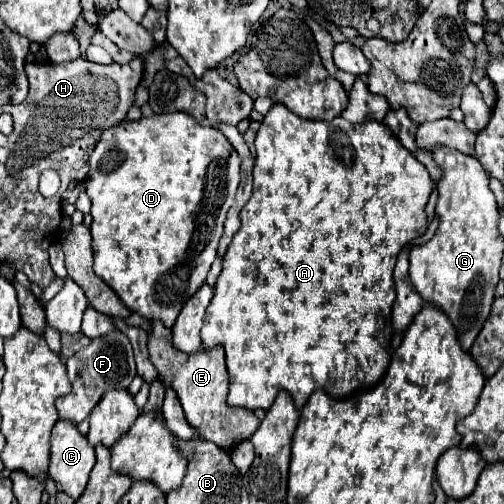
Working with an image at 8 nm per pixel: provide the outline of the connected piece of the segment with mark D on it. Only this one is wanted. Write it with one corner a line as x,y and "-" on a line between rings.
171,112
171,114
153,114
151,118
141,118
137,122
121,122
119,126
109,128
99,144
95,146
91,158
89,158
89,178
85,178
85,188
87,194
91,198
91,236
93,236
93,256
95,256
95,264
93,270
95,274
115,290
115,294
121,298
121,302
135,314
143,316
145,320
161,320
167,328
173,328
181,308
185,306
185,302
203,286
205,276
215,260
217,254
217,244
219,238
223,236
223,224
225,224
225,216
227,210
233,206
235,202
235,190
239,186
241,174
239,174
239,166
241,166
241,158
237,154
237,150
231,146
231,142
227,142
227,138
223,138
223,134
219,134
217,128
211,126
201,126
195,118
191,118
185,112

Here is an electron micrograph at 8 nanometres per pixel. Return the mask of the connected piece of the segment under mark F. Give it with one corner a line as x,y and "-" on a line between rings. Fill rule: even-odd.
113,330
103,338
91,340
87,348
73,354
67,360
67,370
69,370
69,380
73,384
73,392
59,398
55,406
61,418
67,418
79,424
91,414
91,408
99,404
99,398
103,398
107,390
125,390
135,378
135,360
133,360
131,342
123,332

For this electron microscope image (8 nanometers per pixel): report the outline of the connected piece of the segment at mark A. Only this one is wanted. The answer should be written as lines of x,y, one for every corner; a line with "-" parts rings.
275,104
255,138
255,186
253,196
241,210
241,228
231,240
231,246
223,258
223,270
215,284
215,294
211,304
205,312
205,322
201,328
201,344
203,350
211,350
215,346
223,346
225,350
225,364
229,372
229,395
227,404
230,407
242,407
247,410
269,410
273,404
279,388
287,390
293,398
297,410
309,400
315,390
325,390
331,398
349,398
361,390
359,372
365,374
365,384
375,386
381,376
387,372
391,362
389,346
391,346
391,306
395,300
395,284
393,284
393,266
397,262
397,254
401,248
411,242
413,238
425,234
427,230
427,214
425,206
429,194
433,190
433,180
427,168
415,160
415,156
395,142
395,136
387,130
381,122
365,122
365,124
351,124
345,118
337,116
331,122
323,120
305,120
287,110
283,104

